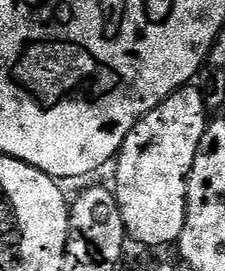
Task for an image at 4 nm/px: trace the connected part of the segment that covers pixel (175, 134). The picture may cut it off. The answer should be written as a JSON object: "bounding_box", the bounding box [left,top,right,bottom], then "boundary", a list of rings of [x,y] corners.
{"bounding_box":[114,86,209,248],"boundary":[[[185,86],[179,88],[173,96],[168,96],[154,110],[150,110],[150,114],[141,118],[132,127],[130,134],[126,134],[126,142],[122,142],[120,154],[114,161],[114,191],[129,241],[137,240],[148,248],[164,248],[167,244],[175,245],[179,241],[182,226],[186,222],[188,179],[192,173],[194,158],[198,154],[198,142],[202,142],[202,134],[209,119],[208,104],[204,101],[203,94],[196,86]]]}

